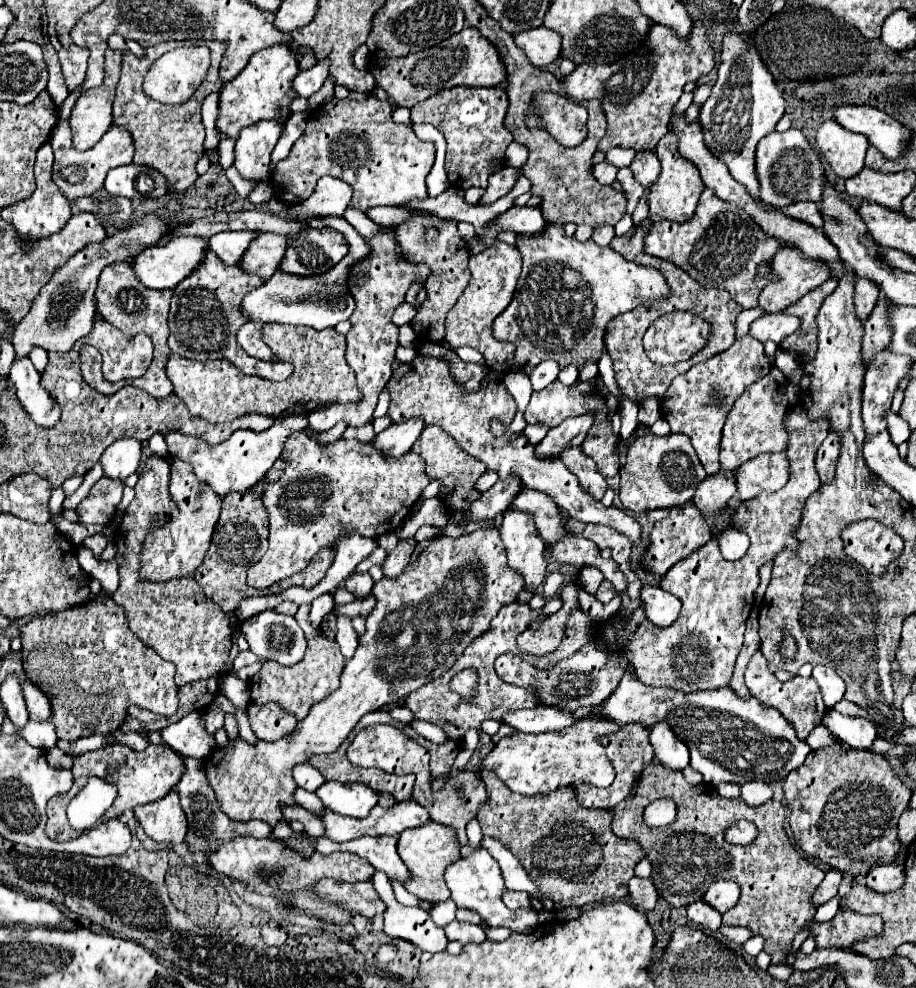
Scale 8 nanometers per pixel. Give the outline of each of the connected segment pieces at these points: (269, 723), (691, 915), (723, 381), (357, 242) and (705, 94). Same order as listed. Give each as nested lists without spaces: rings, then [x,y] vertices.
[[[279,704],[267,706],[249,706],[249,722],[259,740],[275,742],[287,734],[291,734],[297,726],[297,718],[289,716]]]
[[[697,900],[687,906],[687,918],[689,922],[711,928],[712,931],[717,931],[722,925],[722,915],[717,910],[713,910],[709,904],[705,904],[703,900]]]
[[[747,334],[741,340],[735,340],[735,344],[729,350],[721,352],[719,356],[695,364],[689,372],[679,374],[659,402],[661,416],[669,422],[671,432],[681,432],[691,438],[691,444],[707,474],[719,472],[719,440],[733,402],[737,400],[737,396],[741,396],[741,392],[745,392],[745,388],[761,380],[761,376],[765,376],[771,370],[771,362],[763,352],[763,344],[745,344],[745,342],[757,340],[753,340],[753,336]]]
[[[313,216],[313,220],[309,220],[309,224],[311,226],[331,226],[337,232],[341,232],[349,240],[349,254],[345,256],[345,260],[341,260],[337,266],[333,266],[329,272],[325,272],[321,276],[301,278],[301,276],[283,274],[281,270],[277,270],[267,284],[255,288],[253,292],[249,292],[243,298],[241,308],[249,316],[249,320],[279,322],[279,324],[293,324],[293,326],[311,326],[315,330],[323,330],[323,328],[335,326],[341,320],[349,320],[349,316],[353,314],[355,300],[351,298],[345,282],[347,282],[349,266],[355,264],[357,260],[365,258],[369,254],[369,246],[365,244],[363,236],[343,218],[321,216],[321,220],[317,220],[317,216]]]
[[[703,82],[703,84],[699,84],[697,88],[695,88],[695,104],[705,104],[705,100],[709,98],[709,92],[711,92],[711,88],[713,88],[713,84],[715,82]]]

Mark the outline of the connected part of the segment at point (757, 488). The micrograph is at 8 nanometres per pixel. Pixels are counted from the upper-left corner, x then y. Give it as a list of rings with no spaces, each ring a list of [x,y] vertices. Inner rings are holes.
[[[785,452],[777,454],[761,454],[741,466],[739,472],[735,472],[737,478],[737,490],[741,500],[751,500],[759,492],[767,490],[779,490],[789,480],[789,460]]]

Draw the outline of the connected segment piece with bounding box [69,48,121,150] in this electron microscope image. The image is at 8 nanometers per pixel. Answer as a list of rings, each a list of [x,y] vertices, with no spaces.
[[[107,48],[109,54],[109,64],[105,64],[105,80],[101,86],[97,88],[89,88],[85,90],[79,100],[75,102],[73,106],[73,112],[71,112],[71,118],[69,118],[69,124],[71,124],[71,132],[73,132],[73,148],[75,150],[87,150],[87,148],[93,148],[101,136],[109,130],[109,126],[113,124],[113,98],[115,98],[115,86],[119,82],[119,74],[121,74],[121,52],[119,50],[111,50]]]

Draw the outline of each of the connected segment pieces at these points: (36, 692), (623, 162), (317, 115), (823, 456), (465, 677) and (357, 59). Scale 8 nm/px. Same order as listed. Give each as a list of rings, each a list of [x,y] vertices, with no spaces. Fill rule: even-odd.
[[[25,680],[23,694],[25,694],[29,718],[31,720],[47,720],[49,718],[49,698],[45,696],[45,692],[41,692],[41,688],[37,688],[33,682]]]
[[[609,148],[605,157],[608,162],[617,164],[617,168],[629,166],[633,162],[633,158],[635,158],[635,150],[625,150],[625,148]]]
[[[349,92],[345,100],[333,98],[321,108],[317,108],[313,116],[307,120],[305,134],[293,144],[289,156],[273,170],[271,180],[273,180],[275,196],[285,204],[307,200],[315,190],[317,178],[329,174],[333,178],[341,178],[353,188],[351,206],[357,210],[367,210],[371,206],[399,206],[415,198],[419,200],[427,198],[425,178],[435,160],[435,144],[419,140],[411,124],[397,124],[393,122],[391,114],[393,114],[391,104],[387,100],[375,98],[373,92],[365,92],[365,94]]]
[[[829,432],[823,444],[819,446],[815,458],[815,468],[819,472],[821,482],[829,482],[835,476],[837,458],[839,458],[839,436],[835,432]]]
[[[463,670],[451,680],[451,690],[459,692],[465,698],[471,698],[475,688],[477,688],[477,674],[473,670]]]
[[[361,44],[351,56],[357,70],[367,70],[367,58],[369,58],[369,48],[365,44]]]

